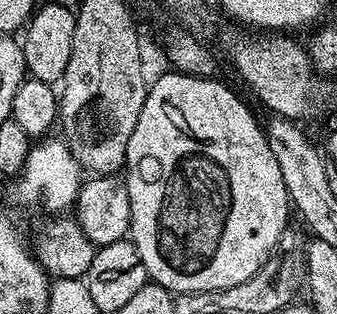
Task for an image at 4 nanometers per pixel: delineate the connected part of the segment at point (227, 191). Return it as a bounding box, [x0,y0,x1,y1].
[125,71,293,294]

